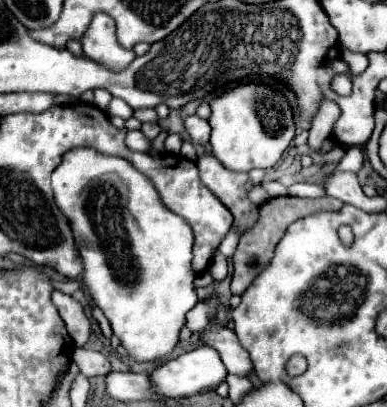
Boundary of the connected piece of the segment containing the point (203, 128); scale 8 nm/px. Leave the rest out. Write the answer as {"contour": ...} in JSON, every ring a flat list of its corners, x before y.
{"contour":[[197,115,185,119,185,129,195,145,205,145,209,141,209,123]]}

